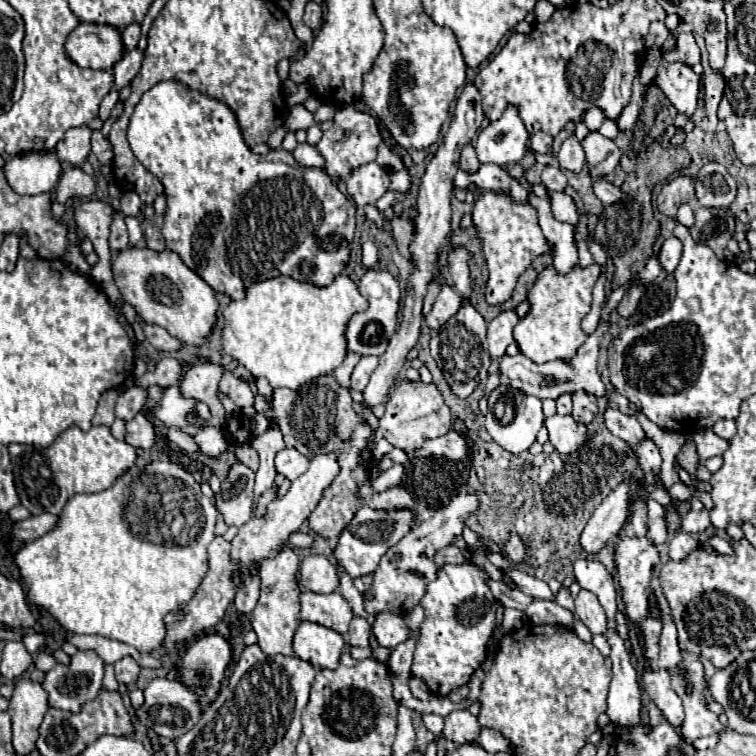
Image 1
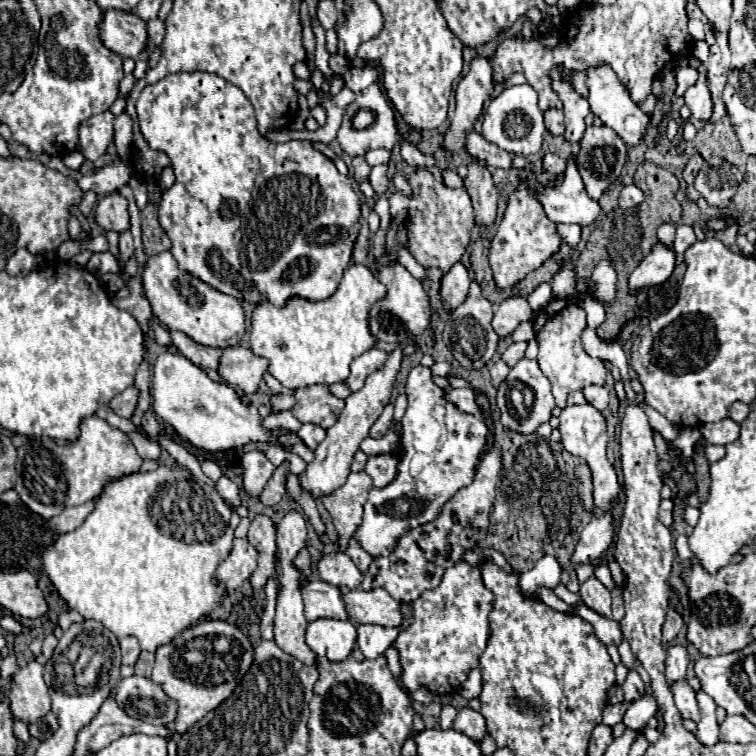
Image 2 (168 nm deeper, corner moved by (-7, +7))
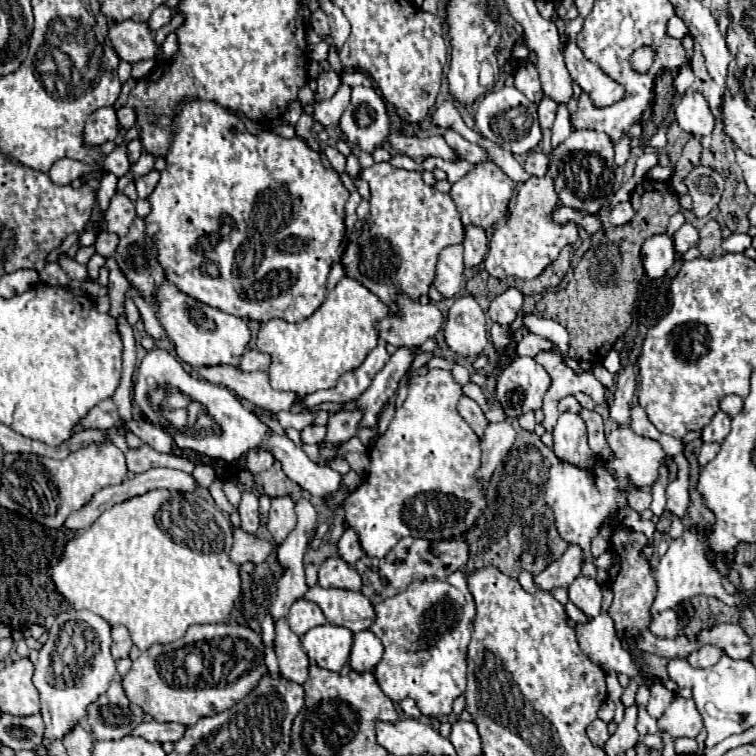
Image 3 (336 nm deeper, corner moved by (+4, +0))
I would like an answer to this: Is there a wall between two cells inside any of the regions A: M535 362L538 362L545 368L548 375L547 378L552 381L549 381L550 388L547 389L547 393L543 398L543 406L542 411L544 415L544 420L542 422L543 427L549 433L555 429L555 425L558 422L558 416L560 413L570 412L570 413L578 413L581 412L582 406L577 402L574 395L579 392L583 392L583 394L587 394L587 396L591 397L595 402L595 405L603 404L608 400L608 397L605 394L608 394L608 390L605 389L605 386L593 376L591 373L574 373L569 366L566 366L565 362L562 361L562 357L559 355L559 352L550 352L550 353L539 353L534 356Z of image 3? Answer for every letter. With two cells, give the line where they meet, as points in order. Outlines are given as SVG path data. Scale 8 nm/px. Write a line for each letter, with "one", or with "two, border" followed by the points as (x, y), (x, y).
A: two, border (573, 395), (565, 396), (557, 404), (557, 409), (560, 412)

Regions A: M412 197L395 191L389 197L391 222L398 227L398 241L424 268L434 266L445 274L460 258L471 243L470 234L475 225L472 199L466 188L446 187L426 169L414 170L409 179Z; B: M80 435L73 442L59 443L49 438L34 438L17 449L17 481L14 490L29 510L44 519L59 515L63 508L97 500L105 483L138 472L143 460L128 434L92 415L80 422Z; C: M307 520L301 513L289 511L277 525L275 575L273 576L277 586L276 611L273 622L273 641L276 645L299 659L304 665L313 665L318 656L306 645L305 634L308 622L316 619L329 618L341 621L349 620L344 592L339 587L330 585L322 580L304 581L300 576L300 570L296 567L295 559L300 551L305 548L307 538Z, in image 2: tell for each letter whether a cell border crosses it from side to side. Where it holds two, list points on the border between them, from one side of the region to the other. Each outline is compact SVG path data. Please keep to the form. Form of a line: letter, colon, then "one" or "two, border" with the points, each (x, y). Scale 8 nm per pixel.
A: one
B: one
C: two, border (302, 581), (300, 593), (304, 605), (303, 615), (309, 621)

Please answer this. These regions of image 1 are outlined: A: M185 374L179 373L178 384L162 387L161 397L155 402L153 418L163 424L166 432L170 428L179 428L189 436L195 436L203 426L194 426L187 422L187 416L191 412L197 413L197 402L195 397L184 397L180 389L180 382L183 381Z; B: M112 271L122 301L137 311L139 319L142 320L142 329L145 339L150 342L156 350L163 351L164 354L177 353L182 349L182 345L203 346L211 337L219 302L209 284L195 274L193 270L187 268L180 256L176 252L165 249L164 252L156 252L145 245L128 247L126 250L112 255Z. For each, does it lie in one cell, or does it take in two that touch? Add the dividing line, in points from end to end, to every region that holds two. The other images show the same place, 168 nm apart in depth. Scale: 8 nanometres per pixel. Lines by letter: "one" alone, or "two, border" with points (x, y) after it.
A: one
B: two, border (143, 322), (164, 327), (183, 343)

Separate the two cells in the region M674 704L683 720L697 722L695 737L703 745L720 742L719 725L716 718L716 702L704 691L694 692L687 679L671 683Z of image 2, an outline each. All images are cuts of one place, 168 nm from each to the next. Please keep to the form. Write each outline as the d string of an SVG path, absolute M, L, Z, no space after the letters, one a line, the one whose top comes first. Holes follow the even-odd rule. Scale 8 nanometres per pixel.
M680 679L671 683L674 704L680 711L683 720L700 720L700 710L698 708L695 692L690 687L687 679Z
M704 691L695 692L700 720L697 722L695 737L703 745L711 746L720 742L719 725L716 718L716 702Z

